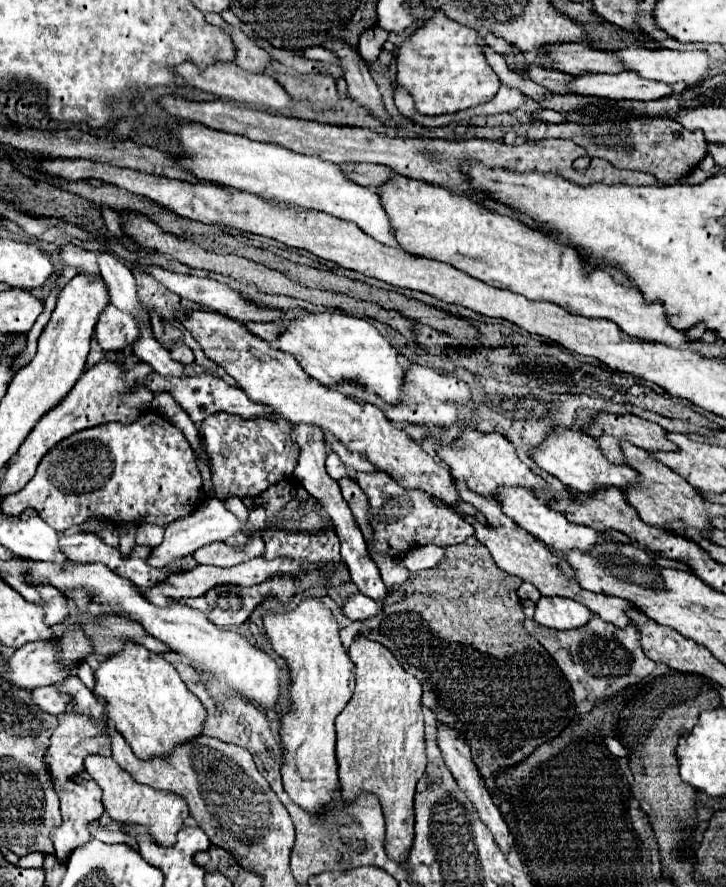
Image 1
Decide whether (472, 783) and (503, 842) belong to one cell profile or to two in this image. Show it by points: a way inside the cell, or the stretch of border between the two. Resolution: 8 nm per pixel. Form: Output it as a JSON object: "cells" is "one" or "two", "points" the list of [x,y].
{"cells":"one","points":[[488,818]]}

